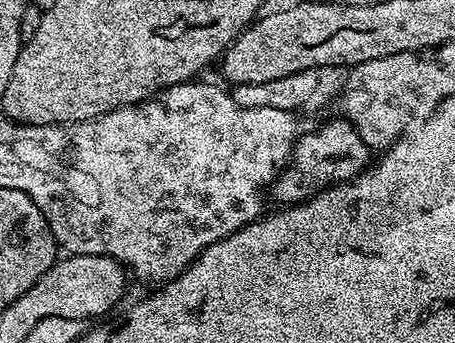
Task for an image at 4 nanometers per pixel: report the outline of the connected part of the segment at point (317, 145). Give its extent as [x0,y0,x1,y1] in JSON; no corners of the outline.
[269,117,373,205]

